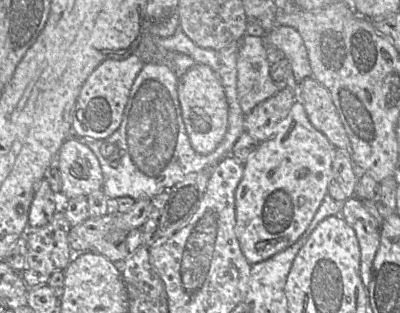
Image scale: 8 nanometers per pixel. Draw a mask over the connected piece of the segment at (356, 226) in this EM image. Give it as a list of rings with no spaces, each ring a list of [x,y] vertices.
[[[355,196],[343,203],[340,216],[356,233],[361,253],[361,278],[366,289],[371,279],[372,263],[380,245],[378,222]]]

